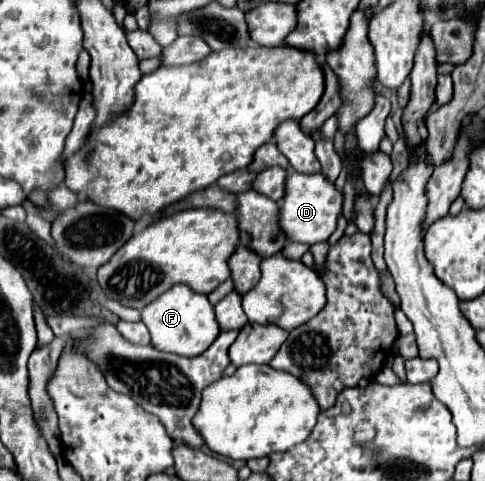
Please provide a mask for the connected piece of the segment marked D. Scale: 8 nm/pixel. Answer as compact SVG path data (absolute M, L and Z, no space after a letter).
M290 170L286 178L286 196L280 208L280 226L292 242L316 244L326 242L338 226L338 216L342 214L344 194L336 188L334 182L324 178L322 172L298 174Z

